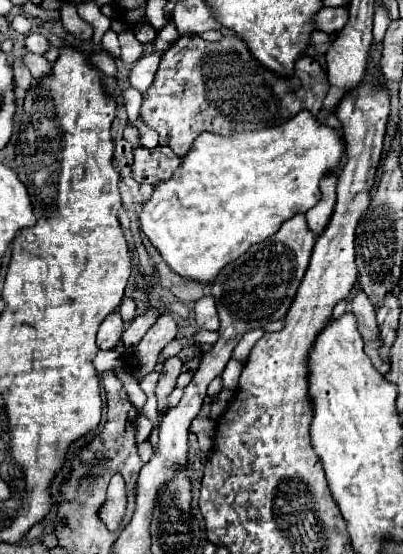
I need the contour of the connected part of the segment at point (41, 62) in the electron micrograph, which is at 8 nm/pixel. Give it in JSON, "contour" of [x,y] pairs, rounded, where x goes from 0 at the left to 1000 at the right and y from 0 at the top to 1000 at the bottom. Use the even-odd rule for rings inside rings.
{"contour":[[[60,88],[60,96],[50,99],[55,110],[69,117],[69,125],[79,128],[79,139],[109,139],[109,135],[124,135],[124,114],[104,103],[104,99],[89,99],[89,96],[74,96]]]}

